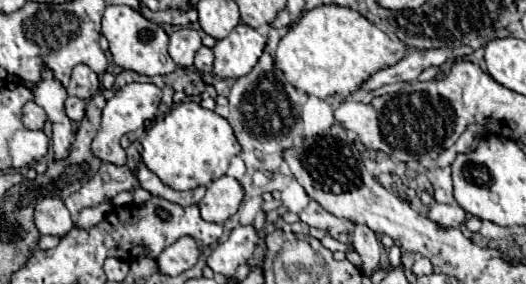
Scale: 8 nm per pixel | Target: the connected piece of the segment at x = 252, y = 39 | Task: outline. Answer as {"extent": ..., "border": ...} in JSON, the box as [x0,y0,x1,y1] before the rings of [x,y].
{"extent":[213,23,267,79],"border":[[[239,23],[225,39],[219,39],[213,47],[215,63],[213,73],[221,79],[247,75],[265,49],[267,37],[257,33],[253,27]]]}

